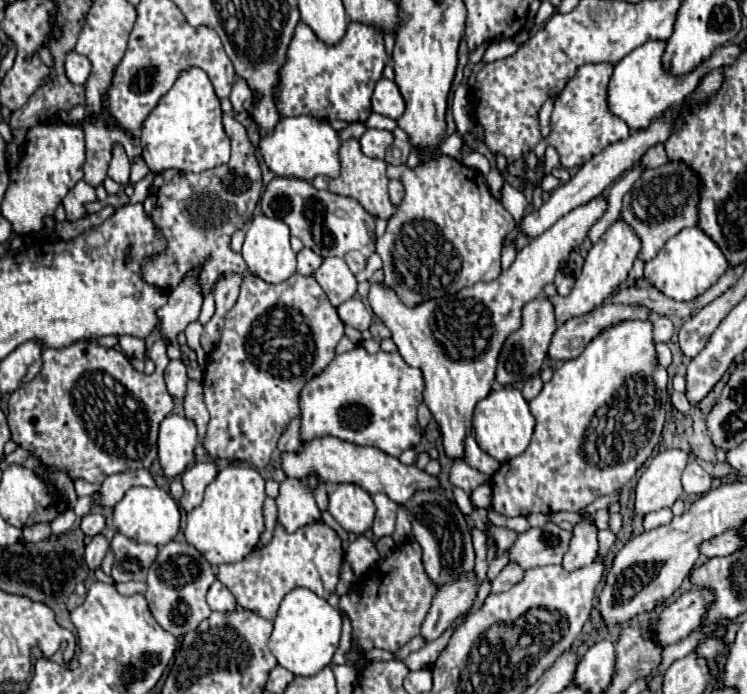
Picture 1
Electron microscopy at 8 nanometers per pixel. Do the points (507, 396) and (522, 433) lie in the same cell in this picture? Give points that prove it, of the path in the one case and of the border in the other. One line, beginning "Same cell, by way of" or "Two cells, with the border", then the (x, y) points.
Same cell, by way of (510, 416)

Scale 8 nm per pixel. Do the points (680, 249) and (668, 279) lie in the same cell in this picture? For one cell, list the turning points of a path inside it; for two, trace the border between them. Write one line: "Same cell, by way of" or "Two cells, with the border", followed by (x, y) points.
Same cell, by way of (679, 266)

